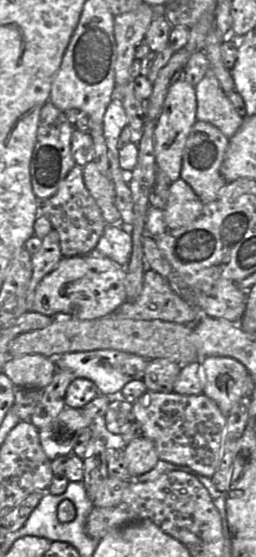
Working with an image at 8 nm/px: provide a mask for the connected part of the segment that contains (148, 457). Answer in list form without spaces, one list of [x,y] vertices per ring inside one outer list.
[[[145,436],[129,442],[124,454],[131,479],[149,472],[159,461],[154,442]]]

